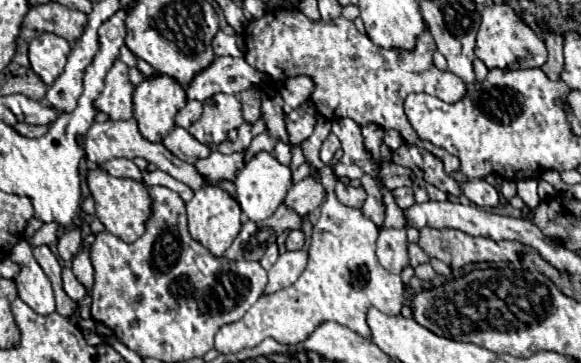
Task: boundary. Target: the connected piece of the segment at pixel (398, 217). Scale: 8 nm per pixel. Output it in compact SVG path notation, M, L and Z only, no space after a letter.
M378 182L378 188L380 188L380 192L382 192L382 196L384 196L384 204L386 204L386 218L384 218L382 228L402 228L402 226L404 226L404 210L400 210L400 208L396 206L390 190L382 188L380 182Z

